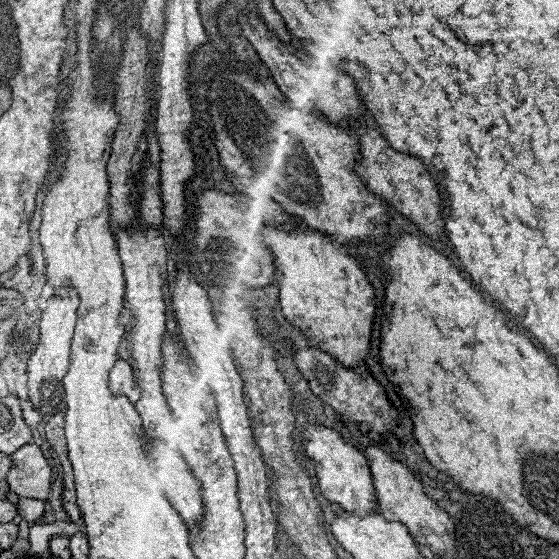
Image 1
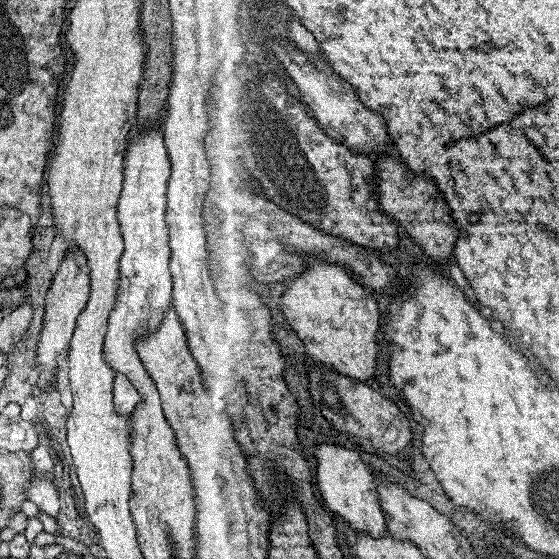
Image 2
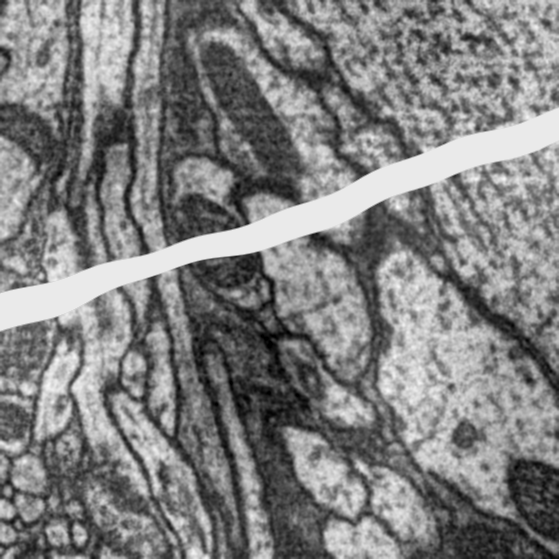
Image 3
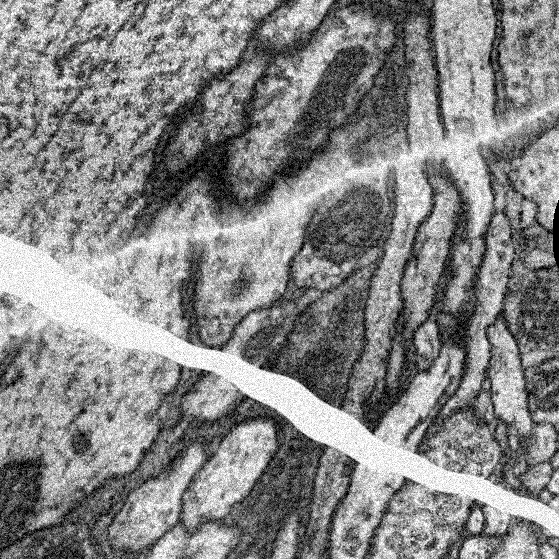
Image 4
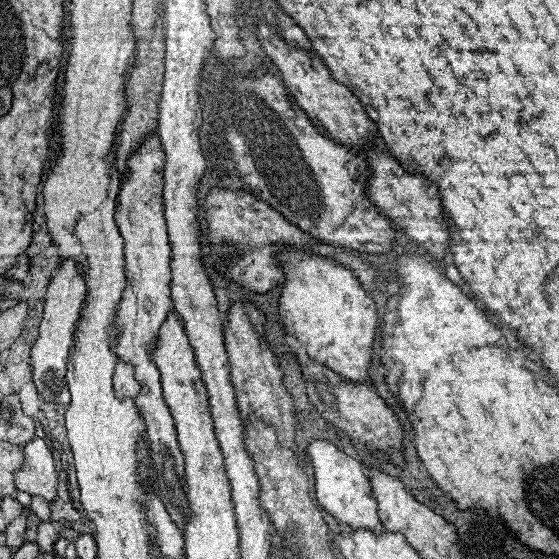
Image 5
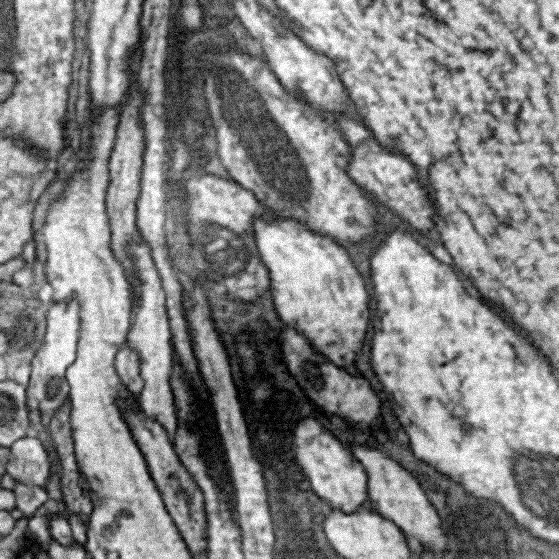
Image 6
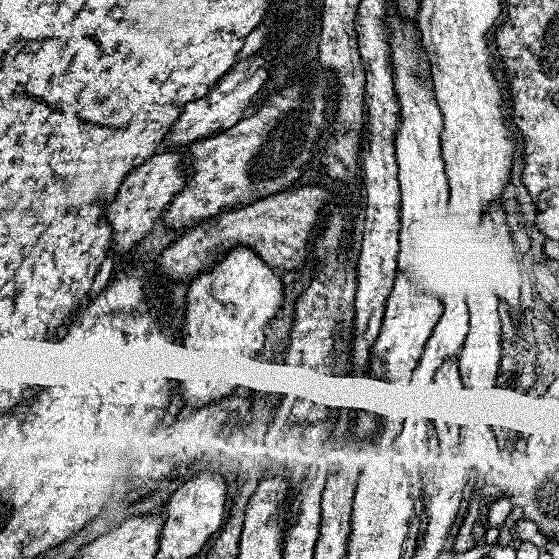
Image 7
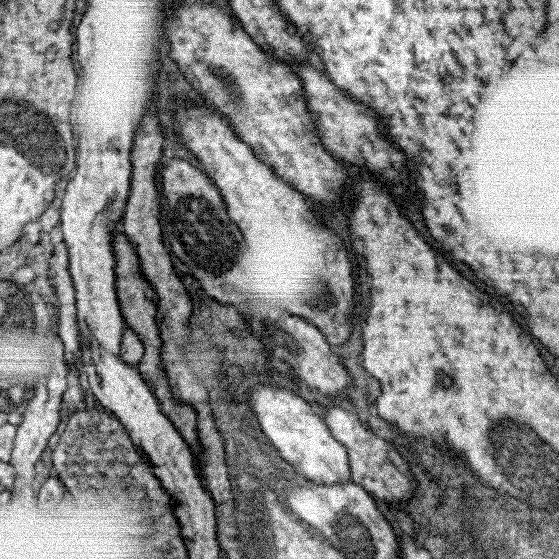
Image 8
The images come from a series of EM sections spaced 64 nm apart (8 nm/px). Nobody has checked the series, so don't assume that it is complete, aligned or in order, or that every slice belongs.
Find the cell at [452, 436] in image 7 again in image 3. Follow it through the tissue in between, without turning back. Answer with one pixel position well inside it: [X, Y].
[134, 373]

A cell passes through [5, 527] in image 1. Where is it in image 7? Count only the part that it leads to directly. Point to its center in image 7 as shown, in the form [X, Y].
[527, 554]

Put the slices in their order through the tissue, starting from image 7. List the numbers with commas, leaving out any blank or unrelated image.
7, 2, 5, 1, 6, 3, 4, 8

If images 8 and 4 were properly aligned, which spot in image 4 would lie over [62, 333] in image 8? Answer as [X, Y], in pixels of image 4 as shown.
[495, 320]

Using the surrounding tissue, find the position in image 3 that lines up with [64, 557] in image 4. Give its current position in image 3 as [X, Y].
[478, 542]

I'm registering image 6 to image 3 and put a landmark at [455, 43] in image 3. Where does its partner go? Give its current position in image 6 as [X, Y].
[459, 57]

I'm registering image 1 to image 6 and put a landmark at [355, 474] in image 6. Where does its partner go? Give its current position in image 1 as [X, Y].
[358, 467]

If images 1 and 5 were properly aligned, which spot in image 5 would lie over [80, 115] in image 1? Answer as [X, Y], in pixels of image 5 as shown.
[83, 108]

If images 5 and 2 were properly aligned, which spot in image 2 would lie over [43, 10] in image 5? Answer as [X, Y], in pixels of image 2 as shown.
[44, 17]

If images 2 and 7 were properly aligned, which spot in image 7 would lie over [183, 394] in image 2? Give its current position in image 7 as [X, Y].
[386, 371]

